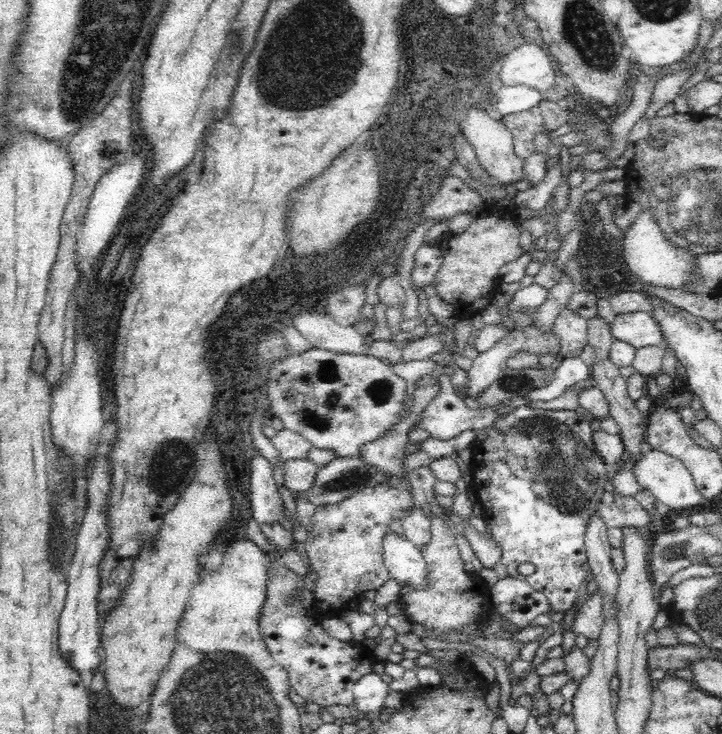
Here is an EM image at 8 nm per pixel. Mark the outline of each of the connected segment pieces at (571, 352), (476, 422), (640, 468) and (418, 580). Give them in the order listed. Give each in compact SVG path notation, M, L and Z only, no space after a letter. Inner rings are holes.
M564 307L560 309L553 324L553 332L560 337L560 355L578 357L588 343L587 320L574 311Z
M442 373L438 381L440 385L438 394L423 406L418 407L420 411L419 418L421 418L419 426L424 428L430 437L436 438L436 440L450 440L462 434L464 430L473 429L475 432L478 432L478 430L482 430L482 428L490 428L498 419L502 418L500 414L502 414L502 410L504 410L504 403L498 404L500 407L496 407L495 405L469 409L466 403L464 403L464 400L460 399L460 397L454 393L452 381L448 375Z
M648 448L644 456L634 464L632 473L642 489L650 492L656 501L668 506L669 509L682 510L686 508L706 506L706 499L698 492L692 474L685 468L679 458L669 456L660 450Z
M388 529L383 536L383 561L390 577L402 588L425 587L426 561L421 550L406 538Z

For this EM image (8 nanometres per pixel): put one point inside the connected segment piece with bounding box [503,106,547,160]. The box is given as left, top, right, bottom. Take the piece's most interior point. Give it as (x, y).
(524, 126)

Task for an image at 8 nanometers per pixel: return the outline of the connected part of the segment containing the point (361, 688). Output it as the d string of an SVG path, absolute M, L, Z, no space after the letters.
M366 673L354 685L352 708L356 708L360 716L381 710L389 691L388 684L382 681L380 674Z

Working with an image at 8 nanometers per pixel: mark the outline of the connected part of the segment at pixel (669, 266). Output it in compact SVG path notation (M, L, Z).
M648 209L636 217L631 227L622 229L621 246L625 265L638 276L644 285L680 290L693 280L693 276L690 274L692 274L692 268L696 264L698 255L672 245L662 233L659 224L654 221L652 209Z

